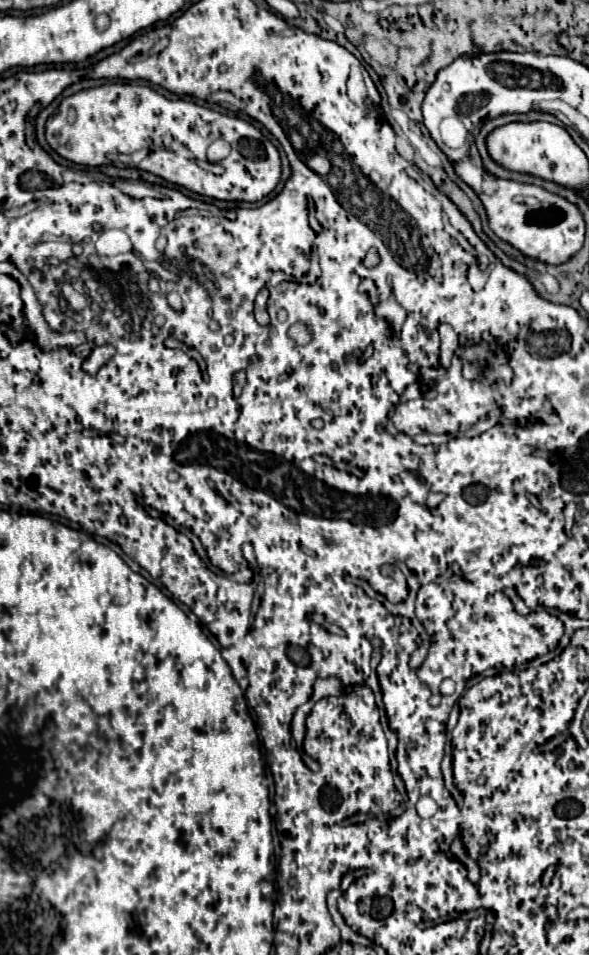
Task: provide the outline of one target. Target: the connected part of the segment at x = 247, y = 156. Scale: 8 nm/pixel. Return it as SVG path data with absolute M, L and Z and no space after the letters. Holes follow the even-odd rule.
M107 83L91 89L83 89L75 95L65 97L57 113L53 113L45 123L45 139L53 151L57 151L63 159L79 163L79 165L117 165L117 157L125 155L129 165L135 165L143 171L155 173L175 185L181 185L199 195L207 195L213 199L225 201L259 201L269 195L281 177L281 159L271 141L259 135L259 129L237 116L213 111L206 106L199 106L193 101L184 99L163 99L149 87L129 83ZM215 139L225 139L231 145L231 155L227 157L227 169L221 175L209 171L209 163L205 157L207 147Z

